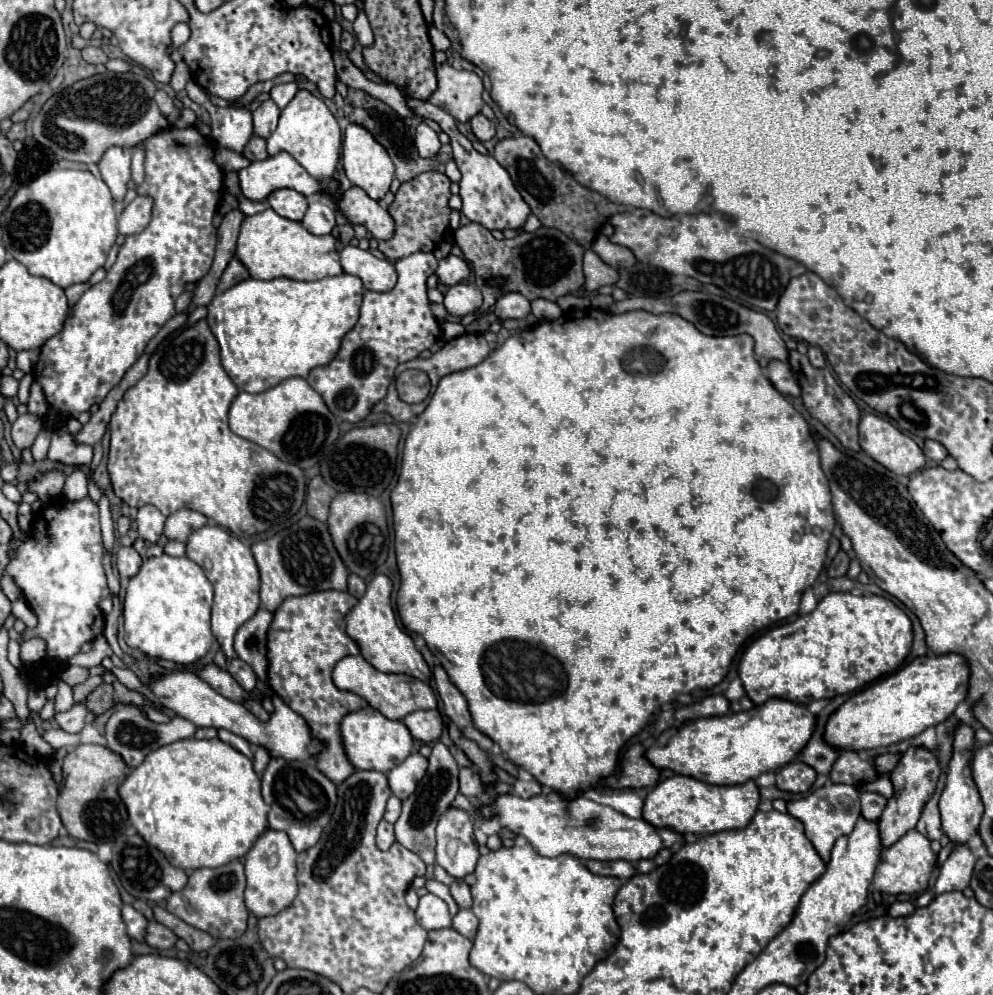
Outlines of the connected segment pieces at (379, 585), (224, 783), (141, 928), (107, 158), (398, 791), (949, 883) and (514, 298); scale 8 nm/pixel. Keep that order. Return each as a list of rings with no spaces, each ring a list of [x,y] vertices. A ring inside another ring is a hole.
[[[374,575],[366,587],[366,593],[358,599],[352,611],[346,615],[346,633],[358,643],[360,655],[382,673],[406,673],[416,679],[428,681],[430,667],[424,665],[424,657],[414,647],[414,641],[398,627],[391,603],[392,582],[386,575]]]
[[[184,739],[164,745],[164,749],[156,749],[156,753],[150,753],[140,767],[130,771],[120,785],[120,797],[128,809],[132,825],[144,841],[156,845],[156,849],[168,857],[170,865],[184,871],[200,867],[214,869],[242,859],[268,829],[268,805],[260,795],[260,777],[256,775],[252,761],[220,739]]]
[[[124,905],[122,909],[122,917],[124,917],[124,923],[126,923],[126,929],[128,929],[128,935],[132,939],[136,939],[138,943],[144,943],[144,935],[146,935],[146,925],[148,925],[148,919],[138,913],[132,905]]]
[[[114,145],[98,161],[98,169],[102,173],[104,183],[110,187],[114,201],[122,201],[126,191],[128,191],[130,157],[132,157],[132,149]]]
[[[420,753],[406,757],[404,763],[388,771],[388,783],[390,783],[392,793],[400,797],[402,801],[408,799],[414,793],[416,783],[424,777],[426,769],[428,769],[428,759],[424,759]]]
[[[954,843],[950,857],[944,861],[940,875],[936,879],[934,893],[948,893],[948,891],[964,891],[970,883],[972,869],[974,869],[976,857],[972,855],[970,847],[966,843]]]
[[[505,293],[500,301],[496,301],[494,313],[500,321],[522,319],[530,313],[530,301],[526,297],[520,297],[520,293]]]

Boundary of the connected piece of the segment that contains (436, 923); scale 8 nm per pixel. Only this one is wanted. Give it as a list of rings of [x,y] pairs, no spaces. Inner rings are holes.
[[[432,893],[420,897],[420,903],[416,907],[416,919],[426,931],[444,929],[444,927],[450,927],[450,923],[452,923],[448,905]]]

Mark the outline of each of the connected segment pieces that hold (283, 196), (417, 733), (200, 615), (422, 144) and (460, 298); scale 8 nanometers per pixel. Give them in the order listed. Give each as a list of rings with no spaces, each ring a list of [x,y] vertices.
[[[278,189],[274,193],[268,195],[266,203],[282,217],[292,219],[292,221],[302,221],[306,209],[308,209],[308,201],[302,193],[294,191],[294,189]]]
[[[420,709],[412,711],[402,719],[410,729],[412,737],[422,743],[434,743],[442,735],[442,717],[438,709]]]
[[[150,557],[140,571],[130,579],[123,602],[126,643],[148,657],[160,657],[174,663],[196,663],[212,647],[214,635],[210,631],[212,583],[206,579],[200,565],[188,557]]]
[[[420,123],[416,127],[416,147],[418,147],[418,153],[422,157],[434,157],[440,149],[440,141],[438,141],[438,133],[432,131],[426,123]]]
[[[458,283],[452,285],[444,295],[444,307],[454,317],[464,317],[468,313],[478,311],[482,305],[482,293],[476,285]]]

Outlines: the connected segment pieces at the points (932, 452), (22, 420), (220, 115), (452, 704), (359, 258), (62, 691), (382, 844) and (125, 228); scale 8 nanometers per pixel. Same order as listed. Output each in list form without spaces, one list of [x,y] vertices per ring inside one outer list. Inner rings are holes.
[[[926,441],[924,443],[924,455],[928,457],[928,459],[932,459],[932,461],[936,461],[936,463],[940,463],[942,459],[946,459],[948,457],[948,451],[944,449],[944,445],[940,445],[938,441]]]
[[[24,411],[18,415],[18,419],[12,423],[12,439],[18,449],[26,449],[34,443],[36,435],[42,431],[40,417]]]
[[[194,81],[186,83],[186,93],[192,101],[202,101],[204,109],[210,113],[212,117],[212,135],[210,139],[226,149],[238,151],[242,153],[244,145],[248,143],[248,139],[252,137],[252,113],[246,107],[216,107],[210,103],[208,95],[204,89],[200,89],[200,85],[196,85]]]
[[[442,665],[434,667],[434,681],[436,681],[438,695],[440,695],[442,703],[444,703],[444,713],[452,719],[452,723],[456,723],[456,727],[462,731],[464,737],[476,741],[482,751],[490,751],[494,743],[474,727],[464,695],[450,683],[450,679],[448,679]]]
[[[344,247],[340,251],[340,263],[344,273],[360,277],[364,289],[386,293],[396,285],[396,269],[390,261],[374,257],[370,251],[360,247]]]
[[[58,681],[58,695],[56,695],[56,711],[68,711],[74,705],[72,687],[64,681]]]
[[[380,821],[380,825],[378,825],[378,835],[376,835],[376,845],[380,847],[380,849],[388,849],[392,843],[394,843],[396,839],[394,839],[394,827],[392,827],[392,823],[388,823],[388,821]]]
[[[136,197],[130,205],[124,207],[124,211],[118,217],[118,229],[122,235],[136,235],[146,229],[150,223],[152,213],[152,199],[150,197]]]

